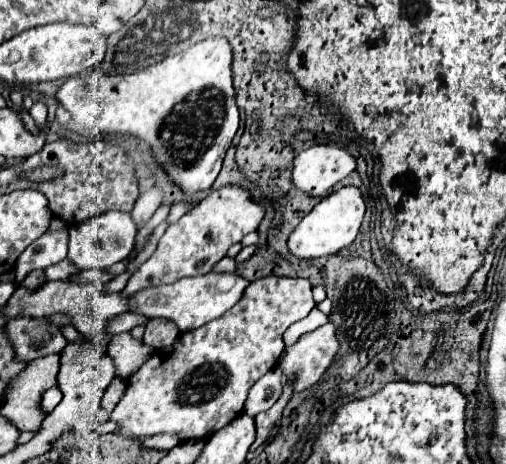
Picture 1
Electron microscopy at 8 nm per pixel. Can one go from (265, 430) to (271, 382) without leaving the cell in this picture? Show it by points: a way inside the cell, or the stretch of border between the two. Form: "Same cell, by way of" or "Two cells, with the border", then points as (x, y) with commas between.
Two cells, with the border (254, 417), (258, 416), (261, 412), (266, 412), (267, 410), (270, 410), (277, 403), (277, 400), (279, 400), (279, 398), (282, 396), (285, 384)

